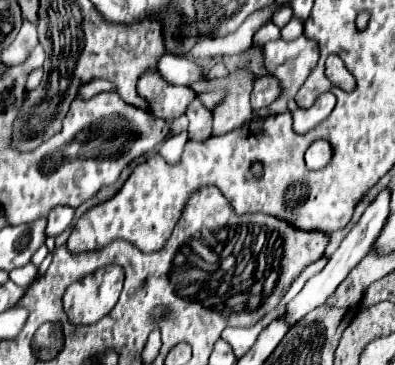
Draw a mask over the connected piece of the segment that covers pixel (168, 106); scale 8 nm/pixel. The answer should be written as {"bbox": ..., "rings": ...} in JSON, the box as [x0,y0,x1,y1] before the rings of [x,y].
{"bbox":[137,72,195,122],"rings":[[[145,72],[137,84],[137,94],[147,100],[149,112],[171,122],[185,114],[187,106],[195,100],[195,92],[187,86],[169,86],[161,74]]]}

